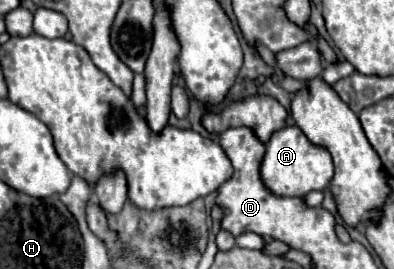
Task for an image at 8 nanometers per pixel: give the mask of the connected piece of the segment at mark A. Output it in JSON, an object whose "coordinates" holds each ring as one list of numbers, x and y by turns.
{"coordinates":[[288,126,272,134,270,142,266,144,266,154,260,166,260,176,264,186,282,198,302,198,312,190,328,188,334,176,332,156,326,148,314,146,308,142,304,132,298,126]]}

